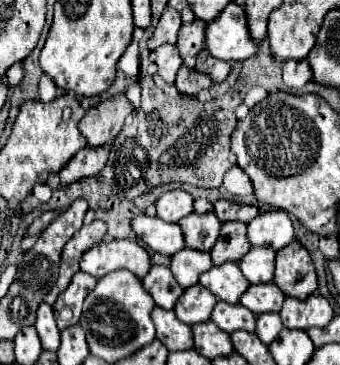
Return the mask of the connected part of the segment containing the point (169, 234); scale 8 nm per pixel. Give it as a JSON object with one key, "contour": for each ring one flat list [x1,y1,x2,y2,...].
{"contour":[[140,214,132,220,132,230,140,244,150,246,154,252,160,252,164,256,174,256,184,248,184,236,178,224,168,224,160,218]]}

